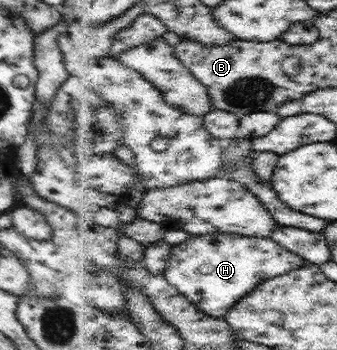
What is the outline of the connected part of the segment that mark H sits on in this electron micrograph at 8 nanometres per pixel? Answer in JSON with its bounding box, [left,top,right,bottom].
[165,233,306,319]

